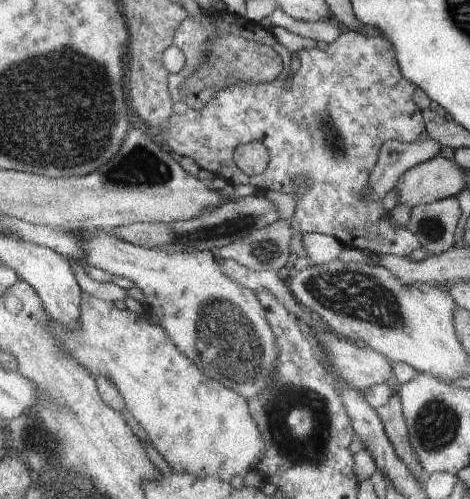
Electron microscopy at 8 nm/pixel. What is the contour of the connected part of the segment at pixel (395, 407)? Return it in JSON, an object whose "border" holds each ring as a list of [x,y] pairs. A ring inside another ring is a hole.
{"border":[[[397,394],[391,395],[384,407],[375,408],[375,410],[398,457],[408,466],[408,469],[411,469],[416,479],[424,483],[427,477],[426,471],[414,455],[400,398]]]}

